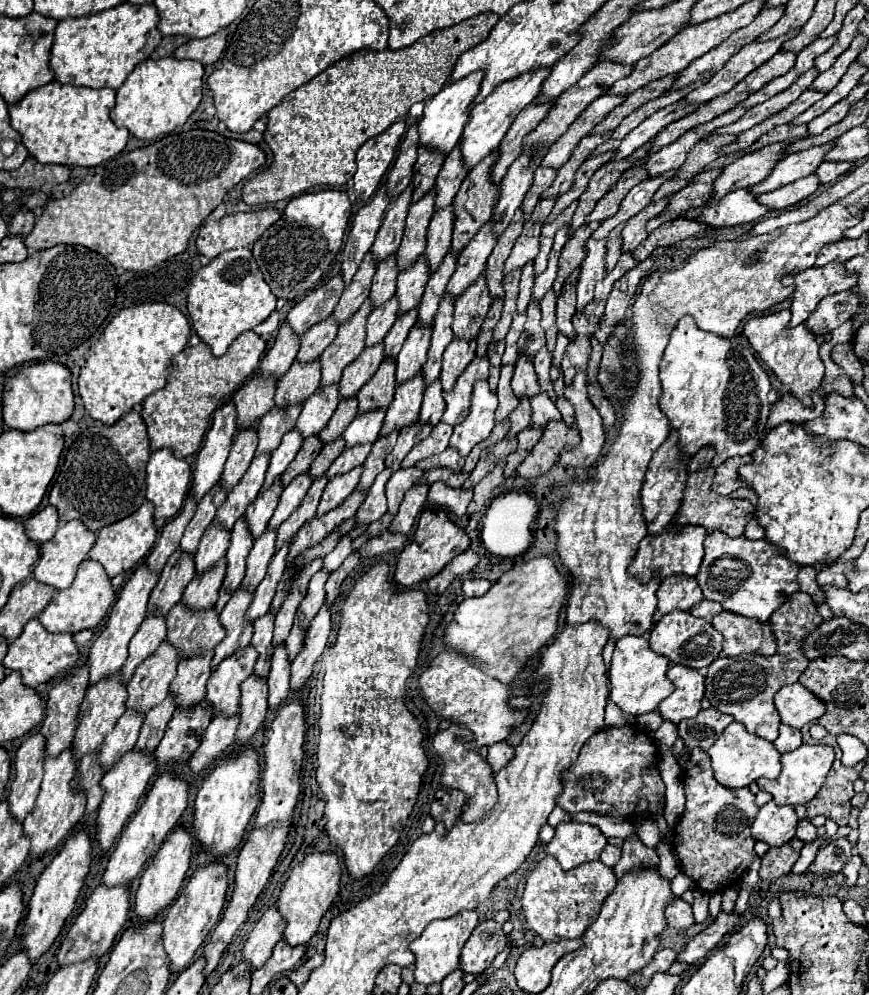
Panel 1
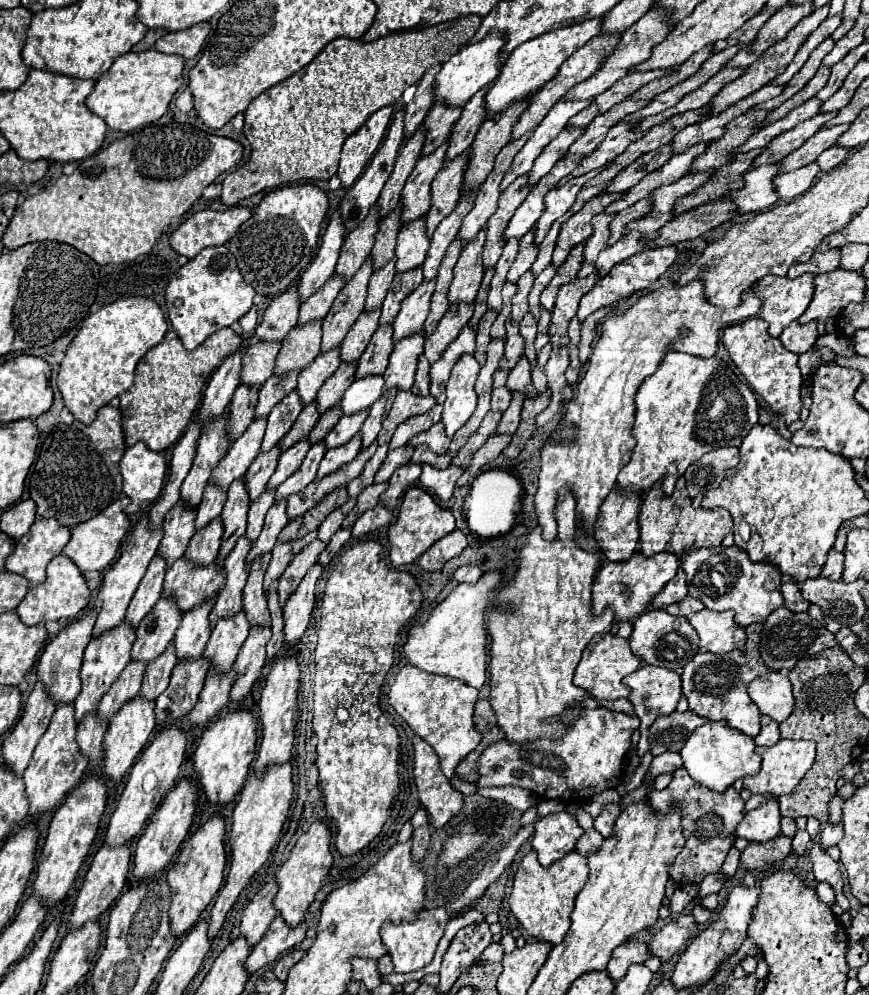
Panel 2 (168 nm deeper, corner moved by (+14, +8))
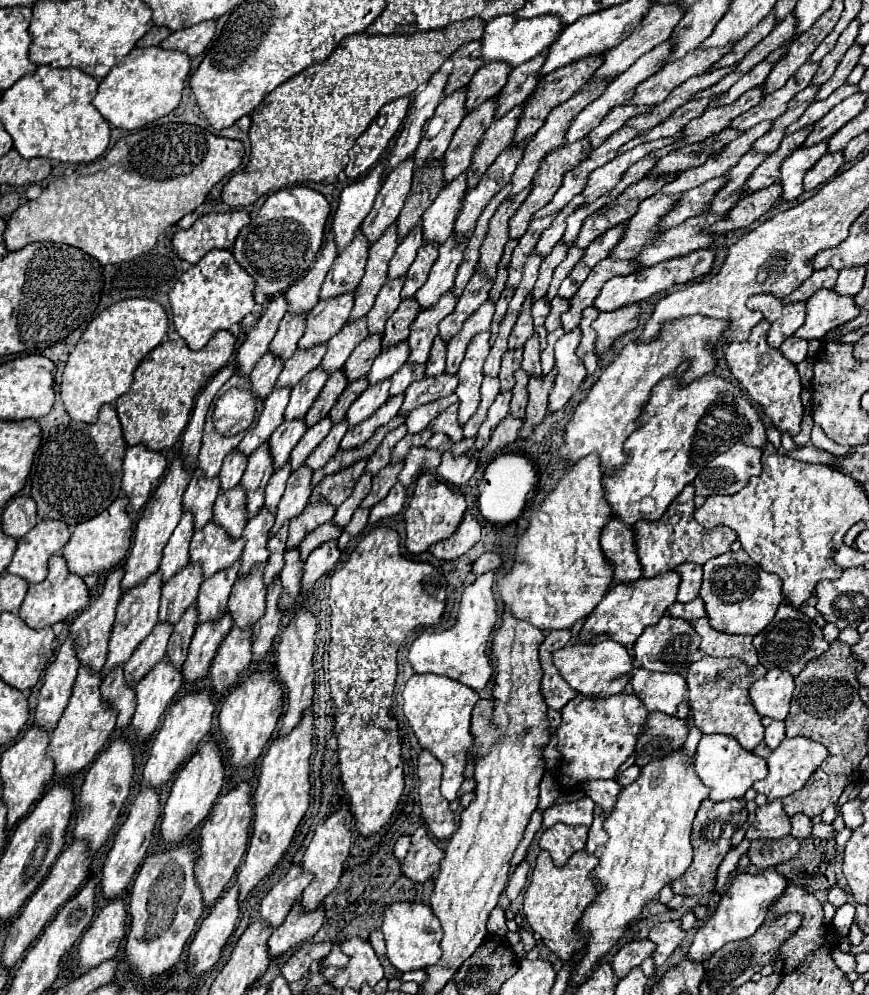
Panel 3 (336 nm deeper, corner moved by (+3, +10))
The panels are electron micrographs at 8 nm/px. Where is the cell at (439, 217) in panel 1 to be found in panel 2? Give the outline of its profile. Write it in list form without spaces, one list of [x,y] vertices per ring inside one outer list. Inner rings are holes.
[[[467,151],[463,153],[461,159],[453,159],[449,167],[443,167],[437,173],[431,185],[431,207],[429,207],[429,213],[425,215],[427,237],[431,237],[437,225],[455,209],[459,201],[459,189],[463,183],[465,167],[467,167]]]

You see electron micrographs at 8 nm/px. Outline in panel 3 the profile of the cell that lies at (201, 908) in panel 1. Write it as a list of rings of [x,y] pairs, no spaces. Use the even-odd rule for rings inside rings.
[[[246,781],[238,783],[234,789],[230,789],[226,795],[218,797],[218,801],[212,805],[208,817],[204,819],[202,831],[200,831],[200,855],[196,861],[196,879],[202,887],[204,903],[206,907],[212,907],[216,899],[222,895],[224,887],[230,883],[232,875],[236,873],[236,867],[240,865],[240,859],[248,845],[248,833],[250,833],[250,821],[252,821],[252,793],[250,785]]]

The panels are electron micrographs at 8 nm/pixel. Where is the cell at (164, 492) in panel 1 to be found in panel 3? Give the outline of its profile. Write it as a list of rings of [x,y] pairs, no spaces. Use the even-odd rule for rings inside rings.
[[[144,445],[126,449],[122,463],[122,491],[130,499],[130,509],[140,511],[148,503],[166,467],[168,461]]]

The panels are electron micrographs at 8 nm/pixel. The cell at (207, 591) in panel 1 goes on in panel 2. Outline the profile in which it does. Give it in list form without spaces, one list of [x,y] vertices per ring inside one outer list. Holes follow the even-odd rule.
[[[217,519],[209,523],[205,531],[197,531],[193,535],[183,557],[197,567],[211,565],[217,559],[217,553],[221,547],[221,535],[223,535],[223,527],[221,527],[221,519]]]

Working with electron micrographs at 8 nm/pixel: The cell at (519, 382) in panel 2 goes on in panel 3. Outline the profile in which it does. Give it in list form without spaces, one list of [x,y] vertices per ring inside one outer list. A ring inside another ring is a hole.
[[[534,333],[526,343],[524,343],[524,361],[522,369],[534,375],[534,369],[540,367],[540,345],[538,345],[538,335]]]

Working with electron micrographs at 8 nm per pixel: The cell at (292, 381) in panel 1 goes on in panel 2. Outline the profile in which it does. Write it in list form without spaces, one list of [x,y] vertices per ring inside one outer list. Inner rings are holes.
[[[307,323],[289,331],[287,339],[281,343],[273,375],[287,375],[291,371],[307,369],[319,355],[321,347],[321,323]]]

